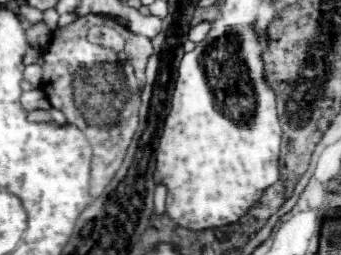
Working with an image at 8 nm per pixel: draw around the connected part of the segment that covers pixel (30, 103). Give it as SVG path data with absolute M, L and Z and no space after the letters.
M29 90L21 94L21 104L25 110L35 110L35 108L49 108L49 100L41 90Z

